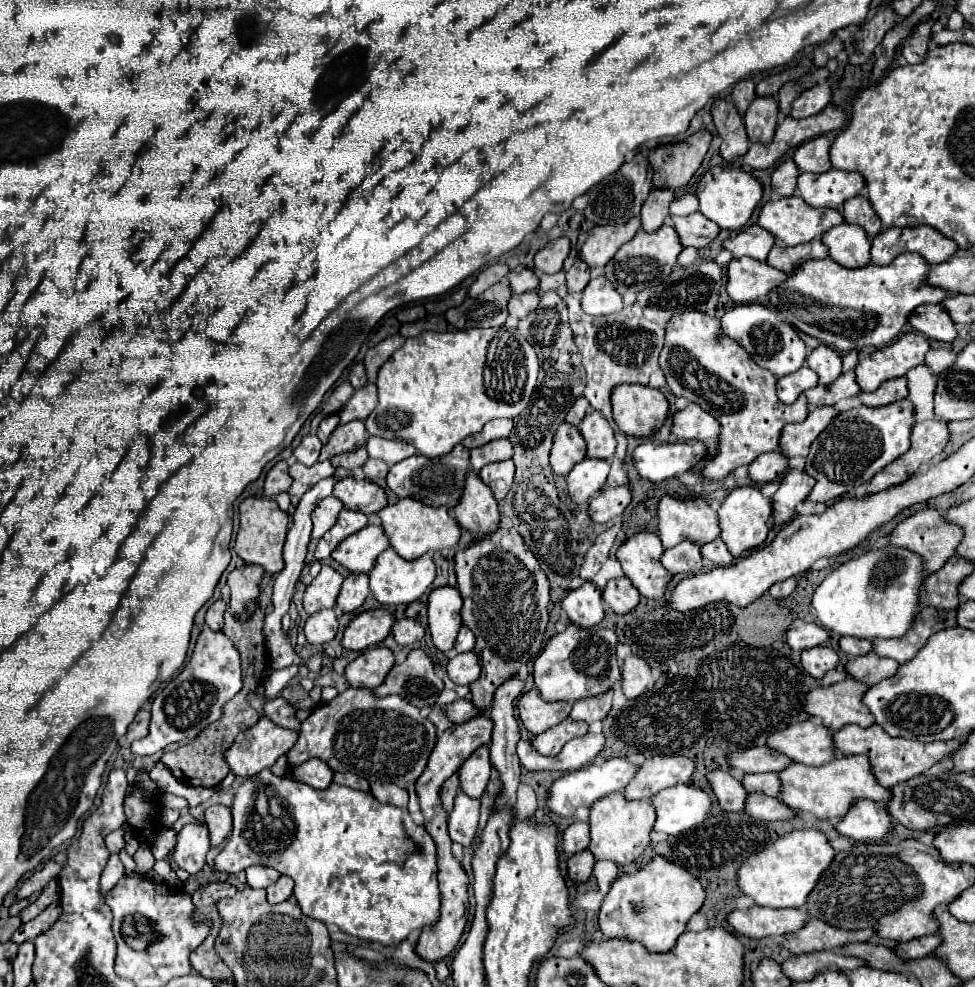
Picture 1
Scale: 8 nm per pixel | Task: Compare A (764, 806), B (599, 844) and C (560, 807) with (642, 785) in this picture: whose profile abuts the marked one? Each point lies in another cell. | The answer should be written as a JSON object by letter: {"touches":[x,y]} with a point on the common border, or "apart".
{"A":"apart","B":{"touches":[634,799]},"C":{"touches":[631,778]}}

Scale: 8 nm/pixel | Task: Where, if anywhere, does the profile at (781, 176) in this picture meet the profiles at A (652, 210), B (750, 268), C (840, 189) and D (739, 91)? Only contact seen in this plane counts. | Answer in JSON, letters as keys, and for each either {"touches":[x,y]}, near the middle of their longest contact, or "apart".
{"A":"apart","B":"apart","C":{"touches":[796,182]},"D":"apart"}

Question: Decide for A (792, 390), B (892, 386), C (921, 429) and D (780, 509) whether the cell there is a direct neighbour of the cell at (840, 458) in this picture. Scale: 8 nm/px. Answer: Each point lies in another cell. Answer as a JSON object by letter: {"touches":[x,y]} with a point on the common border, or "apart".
{"A":"apart","B":{"touches":[884,404]},"C":{"touches":[899,456]},"D":{"touches":[814,483]}}

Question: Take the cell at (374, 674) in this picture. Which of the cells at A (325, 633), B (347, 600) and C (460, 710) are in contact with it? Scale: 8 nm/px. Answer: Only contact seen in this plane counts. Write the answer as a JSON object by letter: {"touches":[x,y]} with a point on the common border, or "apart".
{"A":"apart","B":"apart","C":"apart"}

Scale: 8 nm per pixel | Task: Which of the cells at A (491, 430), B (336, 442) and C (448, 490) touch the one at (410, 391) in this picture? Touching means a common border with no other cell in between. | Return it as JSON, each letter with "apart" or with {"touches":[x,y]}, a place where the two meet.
{"A":{"touches":[485,424]},"B":{"touches":[365,427]},"C":{"touches":[441,454]}}

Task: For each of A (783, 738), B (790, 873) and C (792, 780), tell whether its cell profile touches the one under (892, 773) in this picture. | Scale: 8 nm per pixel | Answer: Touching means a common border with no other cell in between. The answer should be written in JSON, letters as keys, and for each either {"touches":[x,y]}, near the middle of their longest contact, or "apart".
{"A":{"touches":[833,744]},"B":"apart","C":{"touches":[870,767]}}

